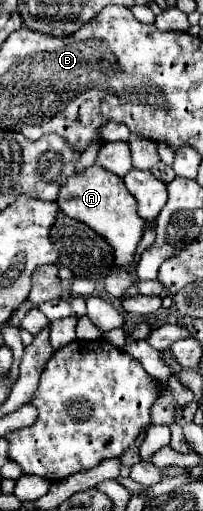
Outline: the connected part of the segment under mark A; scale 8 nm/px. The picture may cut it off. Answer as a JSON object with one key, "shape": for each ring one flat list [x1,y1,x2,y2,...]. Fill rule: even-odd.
{"shape":[[92,165,82,175,72,175,62,185,56,203,58,203,60,211,64,211,72,219,86,223,90,229,100,233,100,237,104,237,112,245,114,269,124,269,124,271,112,271,104,279,104,283,106,283,106,291,110,297,124,299,128,287,132,285,130,267,132,267,132,261,136,255,136,247,142,241,146,221,140,219,140,215,136,213,136,199,128,193,122,179,108,173,106,169,102,169,98,165]]}

